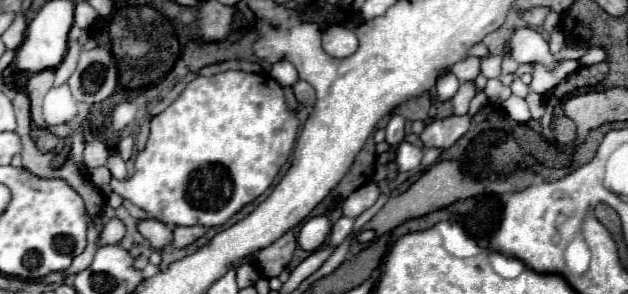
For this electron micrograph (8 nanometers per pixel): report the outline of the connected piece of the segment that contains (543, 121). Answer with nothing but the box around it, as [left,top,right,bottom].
[540,63,608,141]

